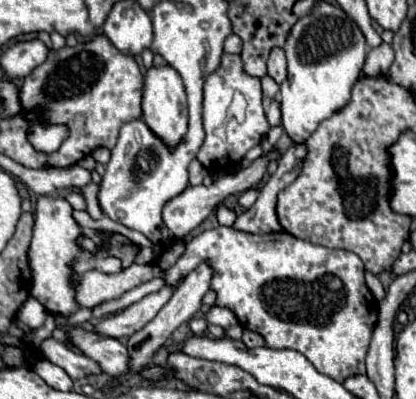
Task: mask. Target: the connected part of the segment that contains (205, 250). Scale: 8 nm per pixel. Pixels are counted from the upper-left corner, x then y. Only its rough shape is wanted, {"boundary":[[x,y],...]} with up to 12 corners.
{"boundary":[[216,227],[168,271],[75,273],[80,309],[200,261],[216,305],[340,383],[378,301],[352,251]]}

